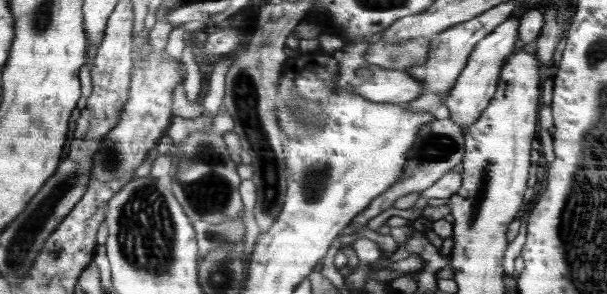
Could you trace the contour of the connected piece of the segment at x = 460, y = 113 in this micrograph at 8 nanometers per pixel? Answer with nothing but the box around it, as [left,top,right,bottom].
[443,16,519,132]

